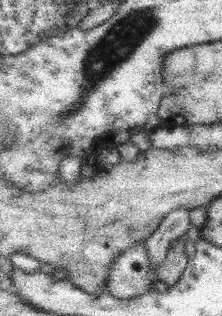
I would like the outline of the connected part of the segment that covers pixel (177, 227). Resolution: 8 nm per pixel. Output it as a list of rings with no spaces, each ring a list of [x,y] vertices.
[[[193,207],[176,209],[164,217],[157,231],[146,240],[146,248],[150,257],[150,266],[154,267],[155,274],[160,265],[167,259],[169,248],[178,239],[185,238],[185,233],[191,229],[189,213]]]

